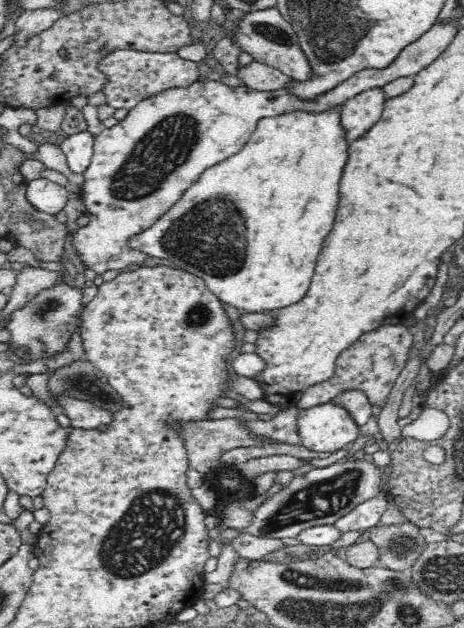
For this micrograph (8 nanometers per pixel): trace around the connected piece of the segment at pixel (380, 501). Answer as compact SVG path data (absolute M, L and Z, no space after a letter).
M381 487L379 493L373 499L356 505L347 515L335 521L334 526L341 533L347 531L368 531L373 526L380 525L379 518L387 509L389 499L385 496L385 490Z

